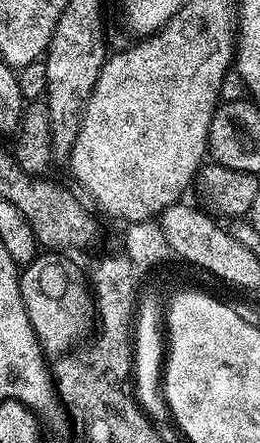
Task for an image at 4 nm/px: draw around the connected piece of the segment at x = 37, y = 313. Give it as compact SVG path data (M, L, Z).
M36 258L32 264L22 269L19 289L38 347L42 351L44 348L51 358L72 351L73 345L84 339L82 336L86 334L86 328L90 324L92 327L93 296L85 283L84 273L79 273L79 268L73 261L47 260L42 264L42 259Z

